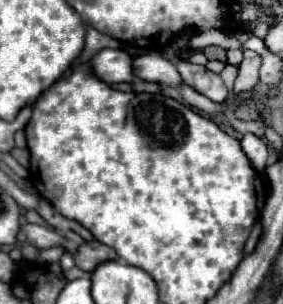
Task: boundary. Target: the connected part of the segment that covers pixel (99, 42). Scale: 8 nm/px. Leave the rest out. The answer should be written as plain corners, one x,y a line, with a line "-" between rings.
86,27
86,47
84,47
84,53
74,61
74,65
82,63
82,61
90,61
98,51
102,51
106,47
118,49
118,47
122,47
122,43
112,39
110,35
104,35
100,31
96,31
94,27

